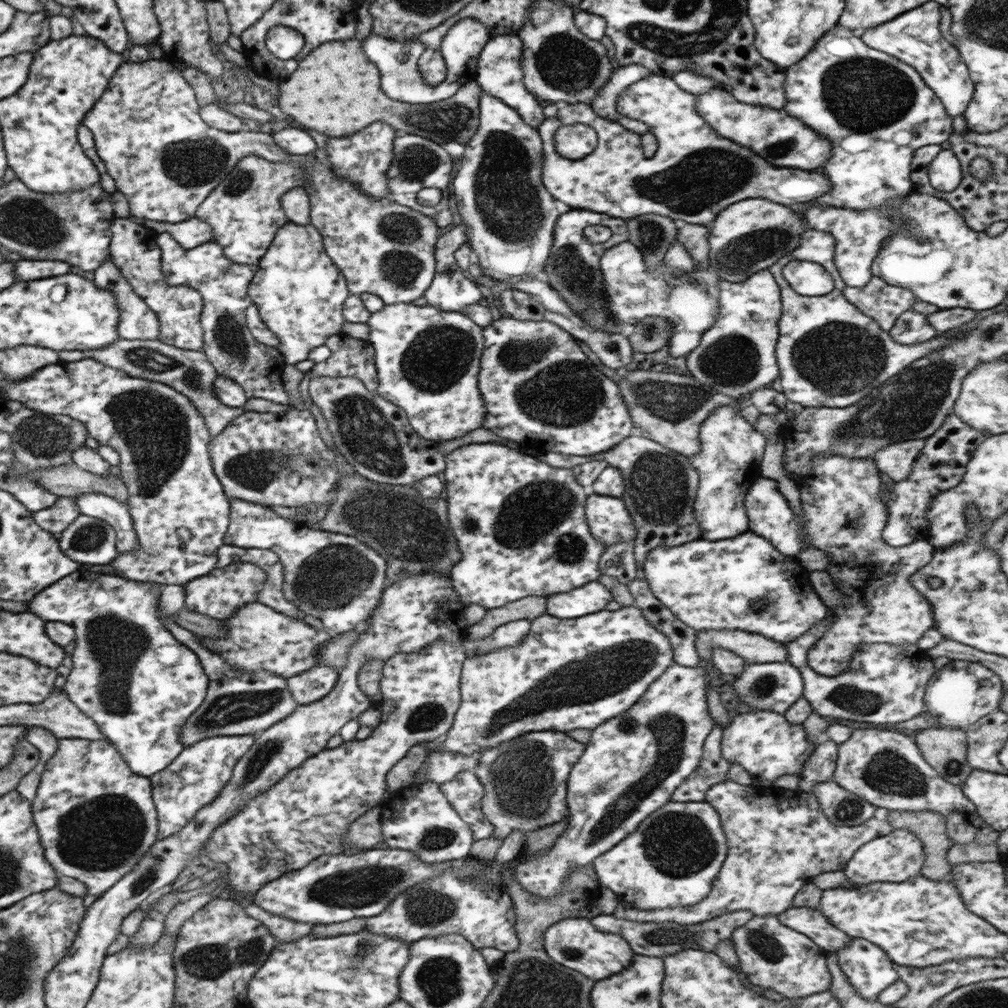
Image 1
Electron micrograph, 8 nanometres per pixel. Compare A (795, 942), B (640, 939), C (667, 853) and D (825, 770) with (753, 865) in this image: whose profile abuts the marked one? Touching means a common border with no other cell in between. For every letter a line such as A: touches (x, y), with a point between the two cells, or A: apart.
A: touches (765, 914)
B: touches (681, 923)
C: touches (710, 881)
D: touches (803, 790)

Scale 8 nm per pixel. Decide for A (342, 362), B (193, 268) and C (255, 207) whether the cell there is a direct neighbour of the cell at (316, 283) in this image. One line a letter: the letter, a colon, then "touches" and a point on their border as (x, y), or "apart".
A: touches (330, 335)
B: touches (247, 286)
C: touches (270, 241)

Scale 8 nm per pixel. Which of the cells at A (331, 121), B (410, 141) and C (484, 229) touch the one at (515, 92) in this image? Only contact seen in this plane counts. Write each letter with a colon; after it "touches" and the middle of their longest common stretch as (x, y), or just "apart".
A: touches (478, 85)
B: apart
C: touches (508, 107)

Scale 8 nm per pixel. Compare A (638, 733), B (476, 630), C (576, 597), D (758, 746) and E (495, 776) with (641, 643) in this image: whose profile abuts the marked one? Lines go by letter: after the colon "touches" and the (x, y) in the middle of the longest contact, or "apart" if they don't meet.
A: touches (633, 703)
B: touches (536, 616)
C: touches (573, 618)
D: apart
E: touches (520, 735)

